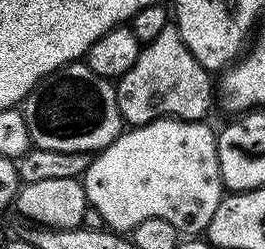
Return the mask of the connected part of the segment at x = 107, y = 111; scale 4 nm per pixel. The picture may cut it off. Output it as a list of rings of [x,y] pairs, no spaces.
[[[76,61],[58,67],[52,75],[46,75],[26,95],[21,104],[25,117],[25,129],[34,146],[41,149],[57,149],[57,153],[98,153],[123,134],[125,124],[117,105],[116,84],[110,79],[93,73],[86,62]]]

